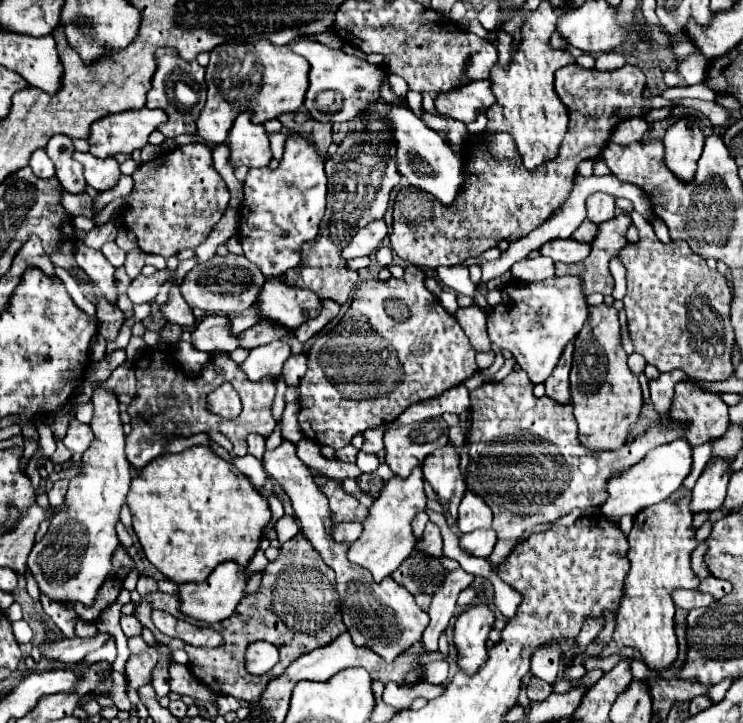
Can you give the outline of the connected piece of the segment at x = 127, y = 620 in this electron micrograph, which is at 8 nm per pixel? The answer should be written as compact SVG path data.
M130 614L130 616L124 616L120 620L122 632L126 634L126 638L132 638L132 636L140 636L142 634L142 624Z

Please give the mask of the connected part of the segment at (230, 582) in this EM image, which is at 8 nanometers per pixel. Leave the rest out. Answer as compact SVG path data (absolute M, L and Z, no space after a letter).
M222 562L204 582L198 584L180 584L178 586L178 610L194 620L214 624L224 618L228 618L238 602L244 598L244 586L246 586L246 572L238 570L234 562Z

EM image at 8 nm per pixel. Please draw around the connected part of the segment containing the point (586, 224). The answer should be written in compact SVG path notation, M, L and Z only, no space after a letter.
M584 220L582 224L580 224L580 228L572 234L578 242L594 242L594 238L598 236L598 226L594 224L594 222L590 222L590 220Z

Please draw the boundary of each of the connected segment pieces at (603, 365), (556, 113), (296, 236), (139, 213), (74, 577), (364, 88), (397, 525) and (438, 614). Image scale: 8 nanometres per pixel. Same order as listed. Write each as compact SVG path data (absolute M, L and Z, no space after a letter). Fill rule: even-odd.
M590 306L590 316L574 344L574 364L570 372L570 402L578 422L578 440L588 450L618 450L632 438L632 428L640 418L642 392L638 378L630 372L626 352L620 346L618 312L612 306Z
M542 2L540 8L530 12L526 18L518 50L512 50L512 40L508 34L500 32L496 44L498 64L490 72L496 104L494 110L486 114L486 132L508 132L514 138L516 150L526 170L536 170L540 164L554 160L568 130L568 108L562 104L554 90L554 72L566 64L574 64L576 58L570 52L554 50L548 44L552 32L556 30L556 20L558 16L554 16L550 2Z
M290 132L286 152L276 170L250 168L244 180L244 202L240 214L238 236L244 256L254 262L266 276L282 276L286 270L300 264L304 242L318 236L320 222L326 210L326 174L324 162L310 142L300 134Z
M186 144L168 152L168 156L160 154L158 158L144 162L132 178L134 178L134 190L130 196L126 196L130 206L124 214L124 224L136 234L142 252L158 254L162 258L176 256L186 248L190 250L198 248L208 238L216 222L222 218L230 200L230 192L212 164L212 152L204 144Z
M96 386L92 394L92 404L94 404L94 416L90 420L90 428L94 432L94 442L82 456L82 476L70 480L70 488L66 494L64 504L68 506L66 512L58 512L50 520L50 528L46 536L34 544L30 556L28 556L28 566L40 586L40 592L46 594L52 600L66 602L72 606L72 602L82 602L92 606L102 582L106 580L106 574L110 570L110 558L112 552L118 546L118 536L116 536L116 522L120 518L120 508L126 502L128 490L130 490L130 462L126 460L124 454L124 432L122 432L122 422L120 422L120 412L118 412L118 398L112 390Z
M300 38L290 46L296 54L310 62L310 88L306 92L304 106L308 114L318 122L340 124L360 116L368 104L380 100L380 86L384 82L384 70L356 56L348 56L342 50L332 50L310 38ZM330 96L328 102L324 102Z
M414 468L408 478L390 478L378 500L372 504L368 518L362 522L362 534L360 538L348 548L348 560L370 570L376 582L382 582L386 576L390 576L414 550L416 536L412 534L410 522L418 512L426 508L426 494L424 494L424 482L422 482L422 468Z
M462 568L448 572L444 584L434 594L430 610L428 610L430 626L426 628L424 638L422 638L424 654L438 652L438 636L440 636L440 632L446 630L448 622L455 615L458 594L469 587L474 579L474 575L465 572Z

